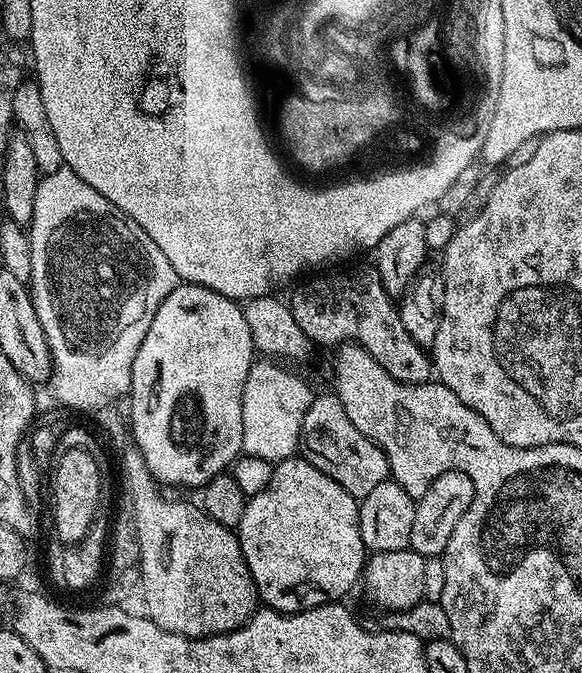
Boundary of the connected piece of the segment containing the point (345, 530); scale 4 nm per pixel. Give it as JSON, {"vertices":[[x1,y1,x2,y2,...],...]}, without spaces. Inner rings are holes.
{"vertices":[[300,454,279,461,272,469,270,483,266,486,266,490,262,490,262,494,254,494,248,497,246,510,242,510,242,522,238,529,238,535,240,537,240,549,246,558,246,566,252,575,257,597,267,607,275,608,278,612,304,612,307,608,317,608,323,604,334,604,343,601,345,599,343,596,355,584,357,587,364,575,366,549,362,542,360,506,357,497,350,495,346,490,342,490,342,486,338,486,338,482,334,482,334,478,330,478,330,474,322,474,322,470,318,470,318,466,314,466]]}

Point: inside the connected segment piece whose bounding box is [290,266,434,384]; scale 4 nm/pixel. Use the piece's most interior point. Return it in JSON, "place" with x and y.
{"place":[353,307]}

